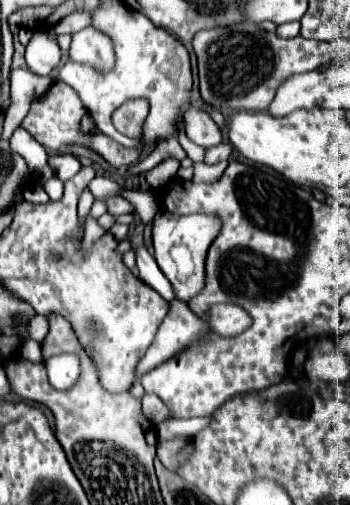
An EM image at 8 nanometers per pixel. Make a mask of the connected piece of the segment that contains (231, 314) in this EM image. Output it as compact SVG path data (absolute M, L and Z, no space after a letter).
M216 304L208 310L208 324L212 330L224 338L232 338L242 334L250 324L250 314L236 304Z

